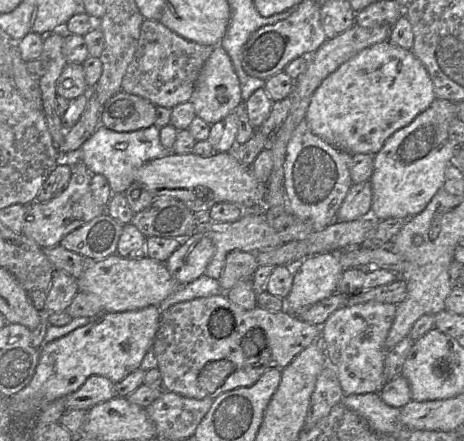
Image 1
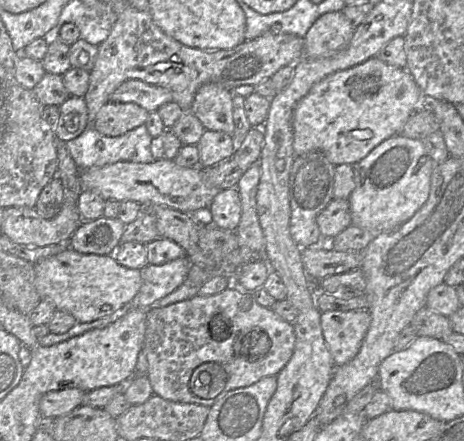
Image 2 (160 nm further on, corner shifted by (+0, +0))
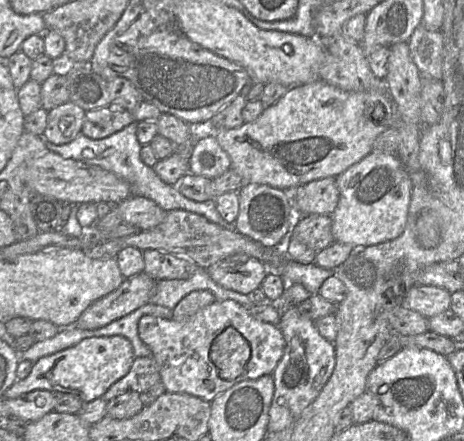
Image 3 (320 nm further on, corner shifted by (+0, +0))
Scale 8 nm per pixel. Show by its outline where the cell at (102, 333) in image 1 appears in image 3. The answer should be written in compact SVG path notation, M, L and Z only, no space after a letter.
M123 336L85 338L75 346L44 356L34 362L30 374L25 379L16 380L14 384L5 391L3 397L16 399L35 390L47 390L52 393L71 394L80 398L84 403L88 403L100 398L111 385L124 377L129 372L134 359L132 344Z

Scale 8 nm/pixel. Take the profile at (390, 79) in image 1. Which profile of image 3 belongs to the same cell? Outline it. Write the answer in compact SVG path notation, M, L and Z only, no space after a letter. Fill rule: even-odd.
M321 79L288 88L274 104L266 107L252 122L244 122L239 127L213 130L220 146L231 159L230 169L234 170L243 183L266 184L284 191L313 180L336 177L353 164L359 162L371 151L377 136L390 127L395 127L397 109L388 89L387 92L349 92L332 86ZM382 105L384 118L374 120L370 109Z

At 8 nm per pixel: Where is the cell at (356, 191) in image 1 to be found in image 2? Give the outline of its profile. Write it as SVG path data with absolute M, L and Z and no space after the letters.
M333 199L316 218L323 239L333 239L352 224L348 199Z

